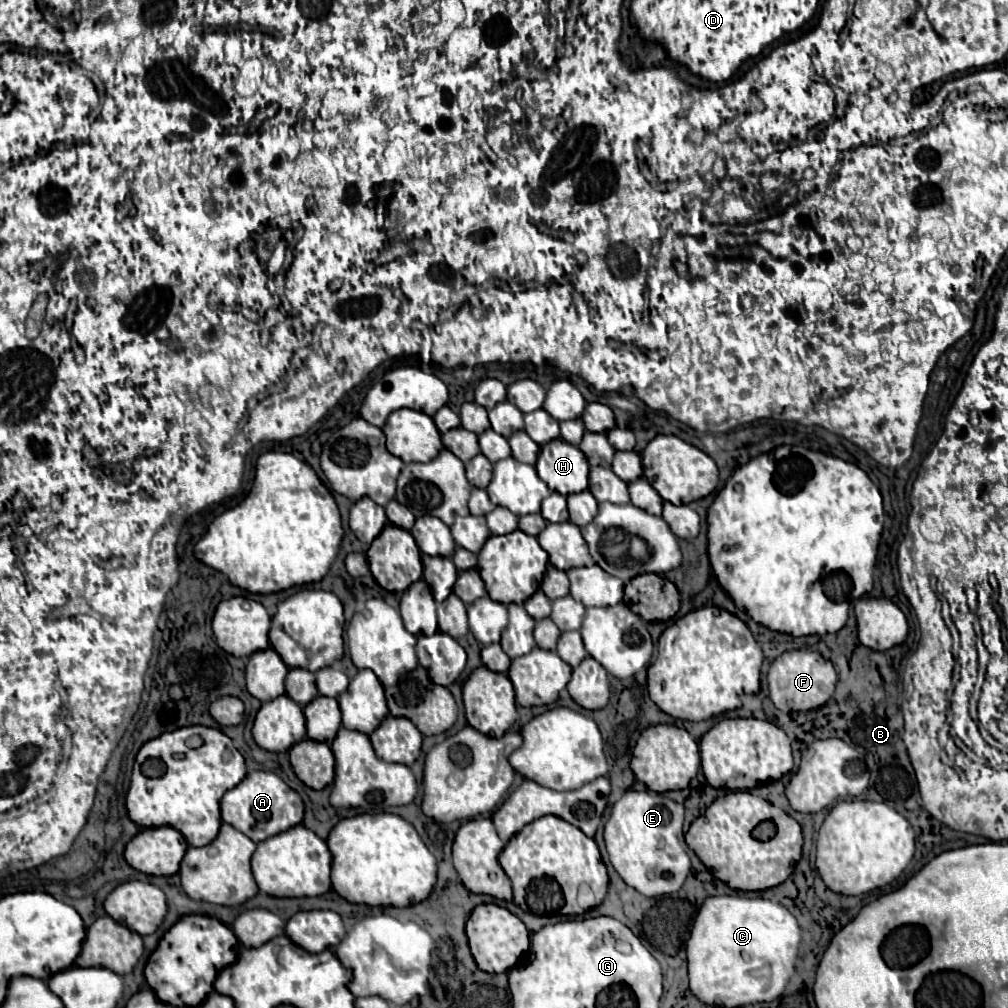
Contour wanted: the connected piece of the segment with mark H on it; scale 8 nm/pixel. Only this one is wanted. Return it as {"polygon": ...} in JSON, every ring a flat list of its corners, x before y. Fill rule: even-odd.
{"polygon":[[553,439,545,445,541,445,539,459,535,463,539,477,547,483,551,491,559,491,561,495,571,495,571,493,581,493,589,487,589,463,583,451,563,439]]}

